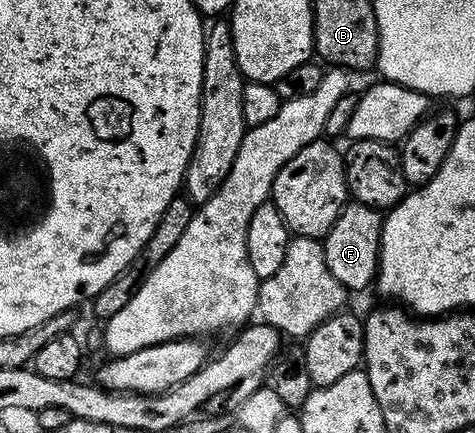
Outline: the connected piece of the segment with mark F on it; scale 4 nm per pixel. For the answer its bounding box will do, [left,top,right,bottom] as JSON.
[321,202,383,293]

